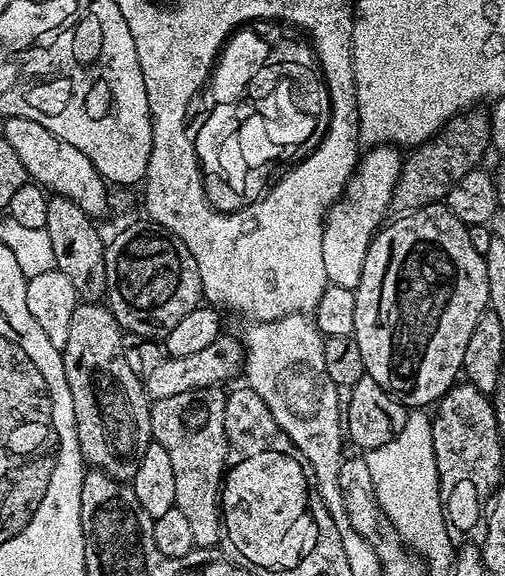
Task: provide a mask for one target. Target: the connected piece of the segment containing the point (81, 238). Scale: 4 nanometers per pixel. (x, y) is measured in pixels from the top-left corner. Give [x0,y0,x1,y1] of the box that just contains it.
[47,196,107,302]

